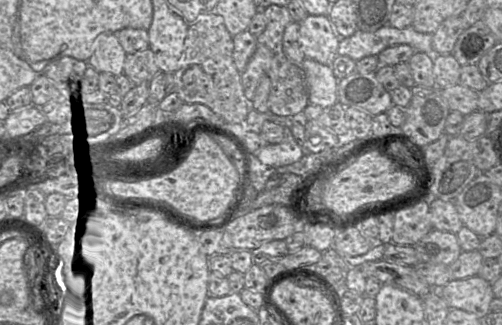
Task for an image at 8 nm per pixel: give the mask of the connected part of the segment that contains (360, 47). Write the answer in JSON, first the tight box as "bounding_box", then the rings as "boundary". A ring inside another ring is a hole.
{"bounding_box":[337,24,434,61],"boundary":[[[389,24],[374,32],[357,29],[351,36],[340,38],[337,54],[358,61],[377,56],[384,49],[400,44],[407,44],[416,52],[434,54],[432,34],[418,32],[412,26],[399,29]]]}

